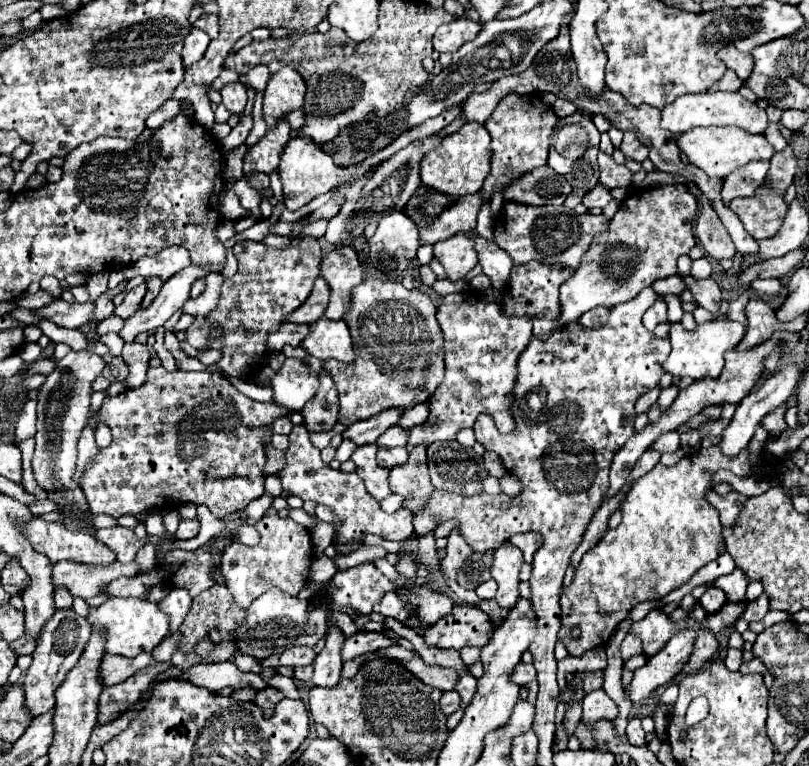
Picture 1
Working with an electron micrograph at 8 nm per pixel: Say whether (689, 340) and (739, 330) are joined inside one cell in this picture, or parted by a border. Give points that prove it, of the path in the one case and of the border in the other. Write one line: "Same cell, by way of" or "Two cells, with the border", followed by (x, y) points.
Same cell, by way of (715, 339)

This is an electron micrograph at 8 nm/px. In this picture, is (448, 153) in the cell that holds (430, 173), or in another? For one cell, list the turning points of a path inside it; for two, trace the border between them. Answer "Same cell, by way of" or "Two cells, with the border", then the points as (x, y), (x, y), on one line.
Same cell, by way of (440, 163)

